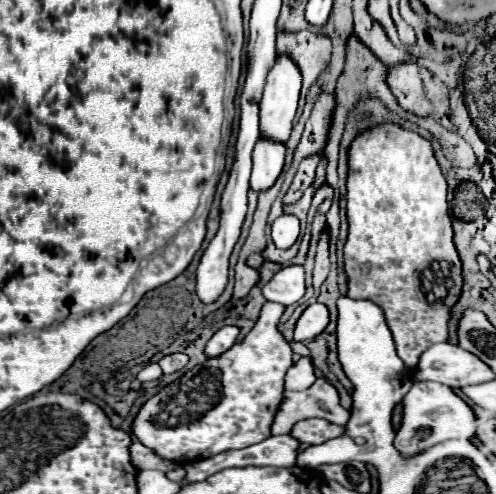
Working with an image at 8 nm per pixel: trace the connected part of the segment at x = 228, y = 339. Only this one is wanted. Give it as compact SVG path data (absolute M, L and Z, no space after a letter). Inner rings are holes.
M223 326L223 328L219 328L211 336L211 340L207 342L207 348L205 348L207 356L213 358L213 356L223 354L225 350L229 350L235 344L237 336L239 336L239 326Z

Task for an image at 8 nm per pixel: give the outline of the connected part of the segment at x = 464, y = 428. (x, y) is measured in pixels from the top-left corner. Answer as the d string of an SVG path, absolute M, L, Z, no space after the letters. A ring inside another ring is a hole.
M415 382L411 390L403 398L403 422L395 436L395 448L401 456L409 458L427 450L443 440L451 440L455 436L471 438L475 434L475 416L473 410L445 384L437 382Z

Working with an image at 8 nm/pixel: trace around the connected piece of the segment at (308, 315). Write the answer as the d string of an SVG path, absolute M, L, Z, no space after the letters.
M319 302L309 304L295 324L293 340L311 342L315 336L319 336L325 330L327 324L329 324L329 310Z

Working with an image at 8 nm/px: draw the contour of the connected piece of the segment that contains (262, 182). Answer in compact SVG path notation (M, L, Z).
M259 140L253 150L253 172L251 172L251 190L265 192L269 190L283 170L285 146L281 142Z

